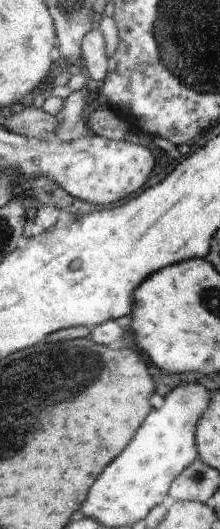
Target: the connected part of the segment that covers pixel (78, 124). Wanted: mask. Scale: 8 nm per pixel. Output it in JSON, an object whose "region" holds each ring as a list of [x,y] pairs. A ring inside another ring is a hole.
{"region":[[[91,87],[72,93],[63,100],[66,106],[55,116],[58,126],[56,126],[55,140],[70,142],[71,140],[80,140],[85,136],[90,136],[87,125],[82,121],[82,110],[84,99],[89,96]]]}

